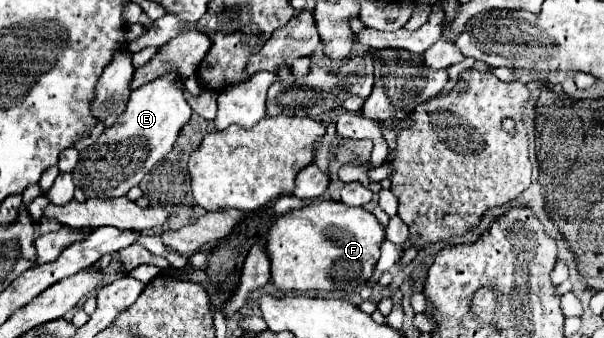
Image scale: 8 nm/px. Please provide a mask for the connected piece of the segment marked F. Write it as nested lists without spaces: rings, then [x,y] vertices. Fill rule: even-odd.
[[[320,202],[310,204],[290,214],[284,214],[274,220],[268,238],[266,250],[272,264],[272,284],[278,290],[356,290],[372,278],[372,270],[380,258],[380,246],[384,242],[384,228],[374,218],[374,214],[364,208],[350,208],[342,202]]]

